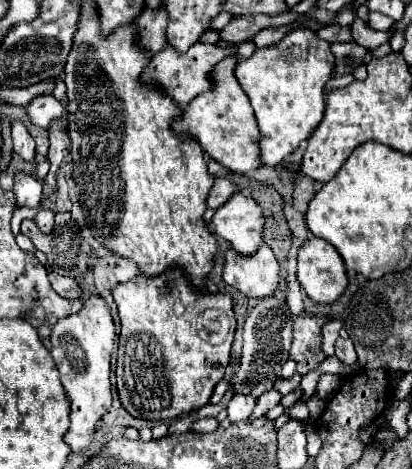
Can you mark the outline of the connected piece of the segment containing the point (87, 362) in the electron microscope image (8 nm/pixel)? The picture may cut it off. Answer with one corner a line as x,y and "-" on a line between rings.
91,295
83,301
83,309
75,315
63,317
51,331
51,355
61,375
65,395
71,403
71,427
65,435
73,453
87,449
95,435
97,421
111,407
111,381
109,381
109,357
115,343
115,325
107,303
99,295

